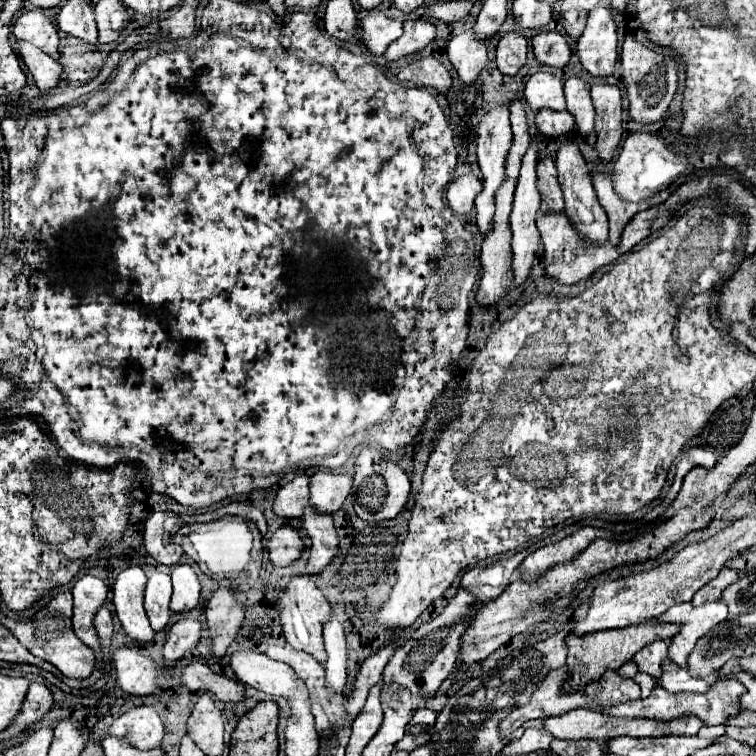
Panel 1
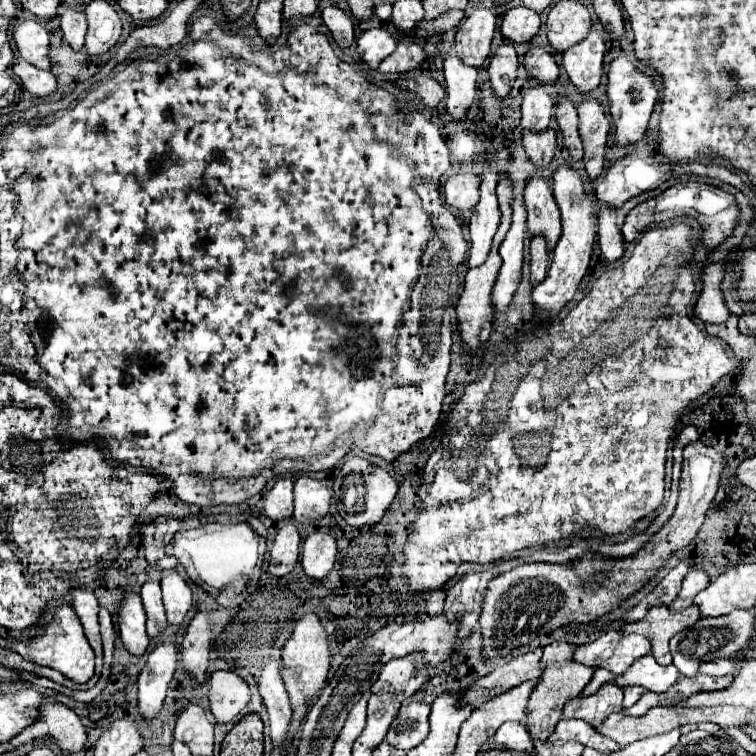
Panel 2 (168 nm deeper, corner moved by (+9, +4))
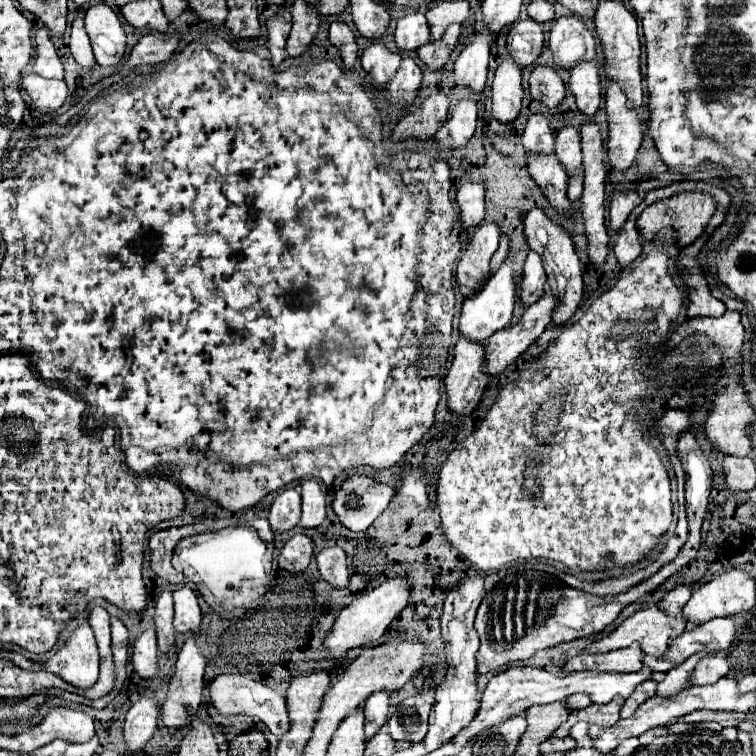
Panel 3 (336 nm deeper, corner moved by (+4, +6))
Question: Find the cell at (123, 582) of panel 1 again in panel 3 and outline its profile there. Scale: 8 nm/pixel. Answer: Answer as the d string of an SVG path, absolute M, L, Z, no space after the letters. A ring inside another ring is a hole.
M147 627L133 643L133 667L141 677L153 677L157 673L157 641L155 629Z

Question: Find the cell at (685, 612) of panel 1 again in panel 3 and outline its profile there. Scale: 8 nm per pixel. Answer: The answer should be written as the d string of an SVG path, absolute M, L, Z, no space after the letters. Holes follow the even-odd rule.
M653 605L649 609L643 609L643 611L637 611L635 615L631 615L629 619L625 619L615 631L611 631L609 635L593 641L587 649L589 651L611 651L611 649L621 649L621 647L629 647L633 641L637 641L643 649L643 653L647 655L653 655L653 657L663 657L667 653L667 645L677 639L683 631L685 631L685 617L679 615L679 617L669 617L665 615L659 605Z

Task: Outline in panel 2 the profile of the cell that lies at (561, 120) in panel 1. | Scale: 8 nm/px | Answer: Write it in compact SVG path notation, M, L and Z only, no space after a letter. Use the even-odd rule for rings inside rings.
M552 129L534 135L532 131L526 131L522 135L522 145L526 151L526 157L536 165L546 169L550 165L550 161L554 159L554 151L556 151L556 133Z

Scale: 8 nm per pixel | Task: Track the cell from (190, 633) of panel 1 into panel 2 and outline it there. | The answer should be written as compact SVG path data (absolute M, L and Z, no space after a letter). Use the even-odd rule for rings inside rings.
M162 641L150 655L138 677L138 713L150 721L158 715L178 663L178 647Z

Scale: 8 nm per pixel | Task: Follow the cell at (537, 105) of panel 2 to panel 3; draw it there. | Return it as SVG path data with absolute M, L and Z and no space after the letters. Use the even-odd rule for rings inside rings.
M533 113L525 125L521 143L525 147L525 151L533 151L533 153L553 153L553 131L549 127L549 121L543 113Z

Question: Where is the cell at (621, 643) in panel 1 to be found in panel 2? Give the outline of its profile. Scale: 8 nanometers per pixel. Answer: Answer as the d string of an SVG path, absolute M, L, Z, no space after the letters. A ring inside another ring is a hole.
M552 643L548 647L544 647L544 671L536 683L536 689L532 691L530 695L530 701L528 701L528 711L526 711L526 729L528 733L532 735L534 741L546 741L556 723L560 721L562 717L562 707L564 703L568 703L570 699L578 697L584 689L584 685L592 679L592 673L594 669L592 667L586 667L586 665L580 665L580 663L574 663L572 661L572 653L574 653L574 645L568 645L568 643Z

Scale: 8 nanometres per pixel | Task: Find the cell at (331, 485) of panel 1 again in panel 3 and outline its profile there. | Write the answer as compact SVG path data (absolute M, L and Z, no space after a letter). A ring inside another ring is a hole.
M307 479L301 483L301 503L303 503L303 513L301 513L301 527L319 527L325 517L327 517L327 501L325 493L321 491L319 483L315 479Z

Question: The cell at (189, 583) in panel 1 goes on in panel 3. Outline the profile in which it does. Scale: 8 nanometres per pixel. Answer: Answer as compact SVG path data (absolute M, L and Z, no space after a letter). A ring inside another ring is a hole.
M177 587L173 591L173 599L175 599L175 621L173 621L173 627L179 633L199 631L201 609L199 609L195 591L189 589L189 587Z

